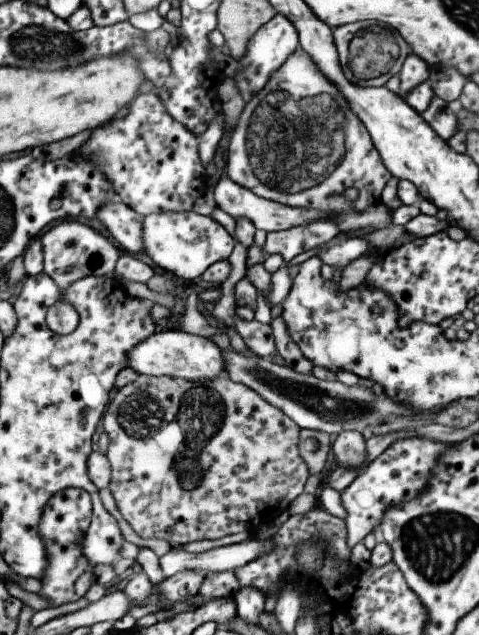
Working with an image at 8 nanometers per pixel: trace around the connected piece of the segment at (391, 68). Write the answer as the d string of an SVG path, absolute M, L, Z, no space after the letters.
M357 21L332 29L334 43L345 78L360 87L383 87L387 80L402 69L411 47L398 30L378 22Z

